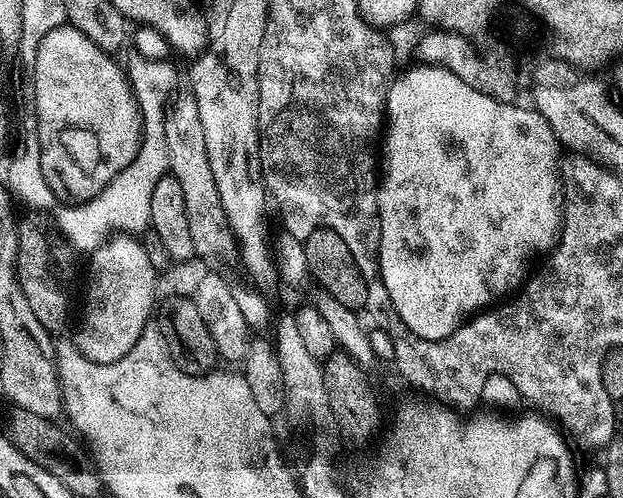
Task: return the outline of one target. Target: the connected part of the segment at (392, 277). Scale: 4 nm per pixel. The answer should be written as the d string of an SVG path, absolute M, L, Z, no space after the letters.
M418 63L415 66L415 69L410 69L407 73L399 72L391 80L390 89L386 93L386 122L384 125L386 166L384 164L381 166L378 183L380 247L376 256L378 258L378 276L382 278L384 287L388 287L388 299L392 299L392 307L396 311L396 315L400 315L404 327L408 327L408 331L412 331L420 339L439 341L445 337L451 337L461 325L466 324L479 311L501 302L503 299L509 298L515 291L521 290L531 272L530 264L538 256L541 258L543 255L549 254L557 245L562 231L564 182L560 176L560 161L558 165L560 143L556 139L552 127L548 127L544 115L540 115L537 109L533 107L525 109L524 106L518 105L519 103L492 99L488 95L468 87L468 83L464 83L464 79L456 79L456 75L452 75L452 71L441 69L438 65Z

